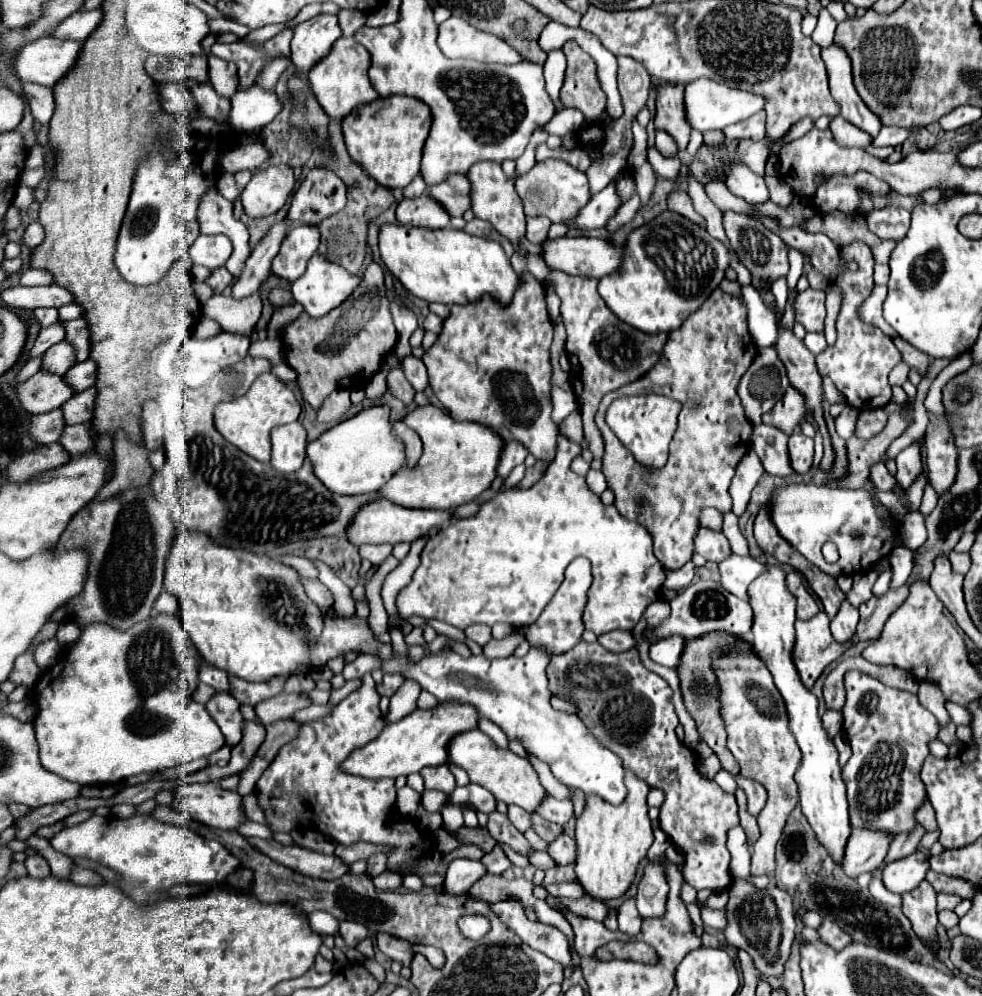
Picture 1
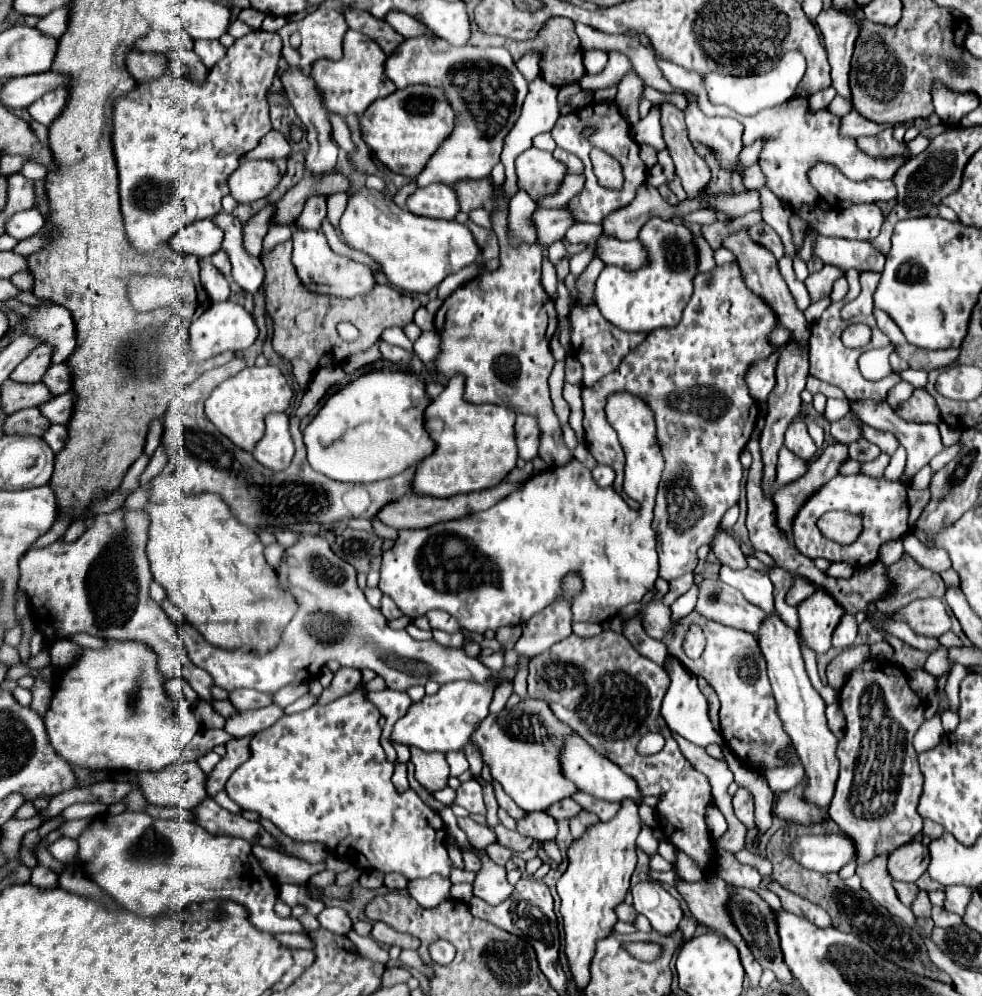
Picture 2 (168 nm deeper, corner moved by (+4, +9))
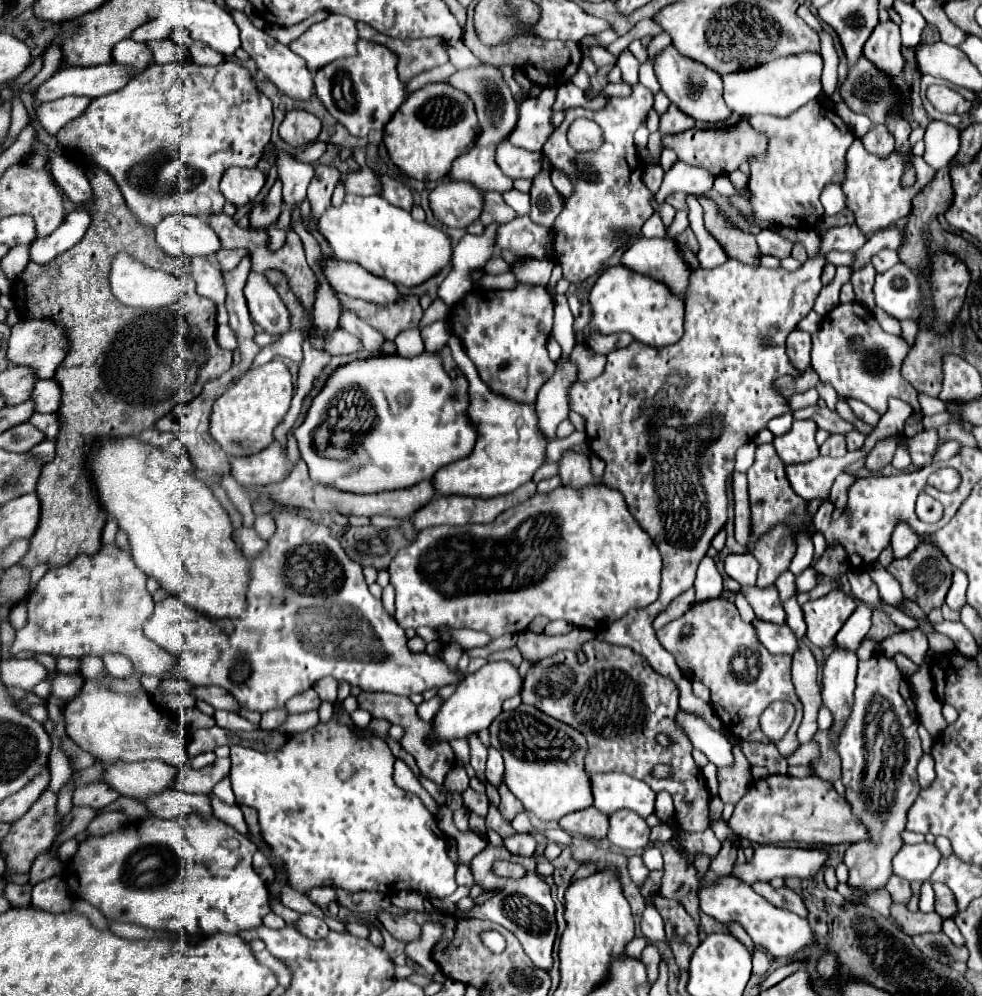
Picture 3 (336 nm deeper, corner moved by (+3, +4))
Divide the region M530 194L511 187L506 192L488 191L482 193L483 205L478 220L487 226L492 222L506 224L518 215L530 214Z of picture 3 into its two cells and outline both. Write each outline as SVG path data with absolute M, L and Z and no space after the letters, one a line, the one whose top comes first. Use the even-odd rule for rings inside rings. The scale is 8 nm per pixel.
M511 187L506 192L502 193L503 201L508 204L515 213L518 215L528 215L530 214L530 194L520 192L520 190L516 190L515 187Z
M488 191L482 193L482 196L483 205L478 220L480 220L484 226L491 224L492 222L506 224L506 222L511 222L511 219L518 216L518 214L515 213L515 210L503 201L502 193Z

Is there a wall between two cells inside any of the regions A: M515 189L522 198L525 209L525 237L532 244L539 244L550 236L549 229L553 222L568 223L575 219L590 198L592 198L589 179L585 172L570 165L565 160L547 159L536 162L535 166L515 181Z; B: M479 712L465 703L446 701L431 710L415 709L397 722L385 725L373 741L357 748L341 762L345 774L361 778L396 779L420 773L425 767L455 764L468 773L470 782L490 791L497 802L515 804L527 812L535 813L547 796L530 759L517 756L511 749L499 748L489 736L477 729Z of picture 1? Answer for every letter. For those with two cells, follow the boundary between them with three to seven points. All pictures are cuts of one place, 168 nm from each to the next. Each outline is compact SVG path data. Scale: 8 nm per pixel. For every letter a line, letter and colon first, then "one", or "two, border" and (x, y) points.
A: two, border (527, 216), (546, 216), (552, 222)
B: two, border (476, 729), (469, 729), (458, 733), (448, 743), (446, 749), (449, 762)

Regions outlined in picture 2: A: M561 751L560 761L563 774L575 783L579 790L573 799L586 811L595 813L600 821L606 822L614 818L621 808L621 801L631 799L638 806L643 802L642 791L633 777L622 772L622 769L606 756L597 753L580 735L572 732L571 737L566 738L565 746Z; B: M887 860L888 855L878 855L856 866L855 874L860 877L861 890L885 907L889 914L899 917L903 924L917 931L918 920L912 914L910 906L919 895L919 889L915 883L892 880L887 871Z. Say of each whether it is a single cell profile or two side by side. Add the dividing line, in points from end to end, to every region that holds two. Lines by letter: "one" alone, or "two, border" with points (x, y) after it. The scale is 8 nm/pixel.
A: two, border (579, 791), (581, 790), (602, 800), (620, 802)
B: two, border (893, 880), (891, 884), (896, 896), (909, 907)

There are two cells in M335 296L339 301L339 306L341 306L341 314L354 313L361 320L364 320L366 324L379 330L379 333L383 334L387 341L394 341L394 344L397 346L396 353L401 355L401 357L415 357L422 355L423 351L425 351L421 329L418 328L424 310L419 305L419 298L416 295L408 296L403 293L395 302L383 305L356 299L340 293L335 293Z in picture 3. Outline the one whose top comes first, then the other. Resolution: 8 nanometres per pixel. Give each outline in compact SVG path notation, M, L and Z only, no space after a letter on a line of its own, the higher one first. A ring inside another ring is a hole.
M335 293L342 313L354 313L366 324L379 330L387 341L395 341L403 330L418 328L424 314L415 295L401 294L399 299L388 304L374 304L365 300Z
M419 328L403 330L395 338L394 344L397 346L396 353L401 355L401 357L415 357L422 355L423 351L425 351L425 343Z

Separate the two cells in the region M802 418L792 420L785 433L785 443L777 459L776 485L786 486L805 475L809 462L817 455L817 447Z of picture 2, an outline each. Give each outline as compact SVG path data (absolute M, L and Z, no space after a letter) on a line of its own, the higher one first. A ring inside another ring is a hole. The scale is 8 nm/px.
M802 418L792 420L785 433L784 446L794 453L795 456L811 462L816 457L819 447L814 444L807 426Z
M783 446L780 448L777 459L776 485L782 487L793 481L798 481L805 475L807 468L809 468L808 461L795 456L786 446Z

